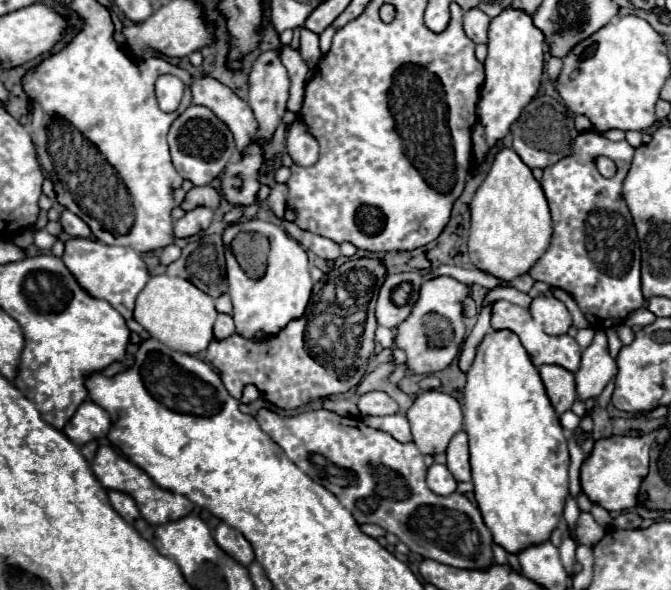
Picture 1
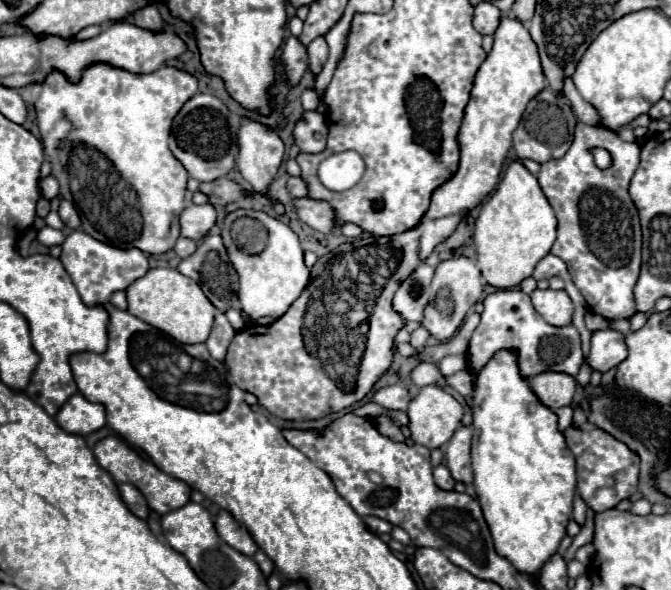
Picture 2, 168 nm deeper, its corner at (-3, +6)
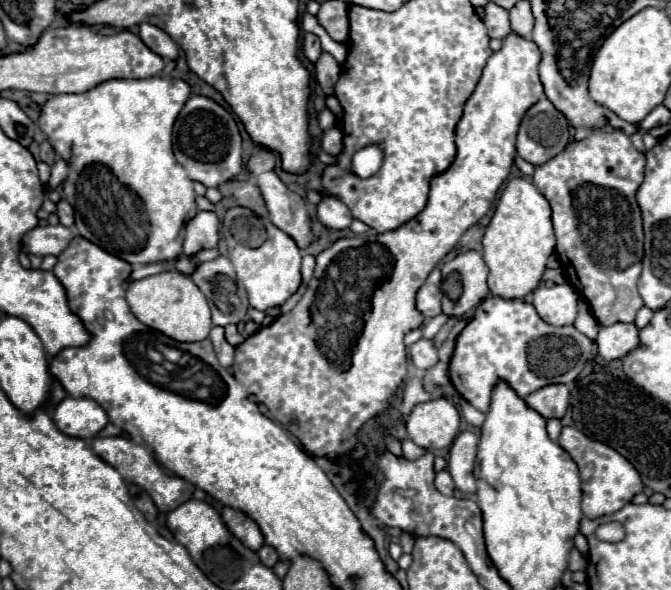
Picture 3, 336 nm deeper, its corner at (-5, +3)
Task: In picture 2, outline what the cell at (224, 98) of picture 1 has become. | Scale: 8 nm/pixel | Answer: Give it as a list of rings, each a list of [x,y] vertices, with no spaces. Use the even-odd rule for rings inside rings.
[[[248,117],[238,123],[238,169],[242,177],[260,193],[264,193],[280,169],[284,159],[284,143],[280,135]]]

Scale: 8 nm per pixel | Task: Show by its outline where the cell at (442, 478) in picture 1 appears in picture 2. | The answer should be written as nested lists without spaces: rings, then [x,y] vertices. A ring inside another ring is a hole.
[[[446,465],[434,467],[434,481],[436,481],[436,485],[438,485],[440,489],[446,489],[446,491],[454,489],[454,483],[456,483],[456,481],[452,479],[452,475],[450,475],[450,471],[448,471]]]

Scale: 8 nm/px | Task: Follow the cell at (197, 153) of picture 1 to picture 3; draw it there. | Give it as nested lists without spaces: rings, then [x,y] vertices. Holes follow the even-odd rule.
[[[190,96],[174,122],[174,156],[188,176],[206,188],[232,180],[242,170],[242,138],[228,110],[206,96]]]

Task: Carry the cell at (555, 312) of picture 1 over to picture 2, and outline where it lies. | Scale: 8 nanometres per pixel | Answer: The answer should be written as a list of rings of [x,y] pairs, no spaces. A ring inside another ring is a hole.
[[[536,289],[532,295],[534,309],[542,315],[542,319],[550,325],[564,327],[572,321],[574,305],[566,291],[554,291],[554,289]]]

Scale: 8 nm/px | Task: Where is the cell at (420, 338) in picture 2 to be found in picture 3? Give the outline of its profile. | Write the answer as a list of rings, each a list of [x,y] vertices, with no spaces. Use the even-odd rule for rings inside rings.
[[[438,314],[438,316],[434,316],[432,320],[428,320],[428,322],[422,326],[424,336],[426,336],[426,338],[434,338],[434,336],[438,334],[438,330],[440,330],[448,320],[450,320],[450,316],[446,316],[446,314]]]

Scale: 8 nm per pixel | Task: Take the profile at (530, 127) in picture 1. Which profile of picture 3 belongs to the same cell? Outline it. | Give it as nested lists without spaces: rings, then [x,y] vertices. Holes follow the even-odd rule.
[[[542,96],[522,118],[516,150],[530,164],[544,164],[566,148],[570,138],[568,130],[570,126],[564,114]]]

